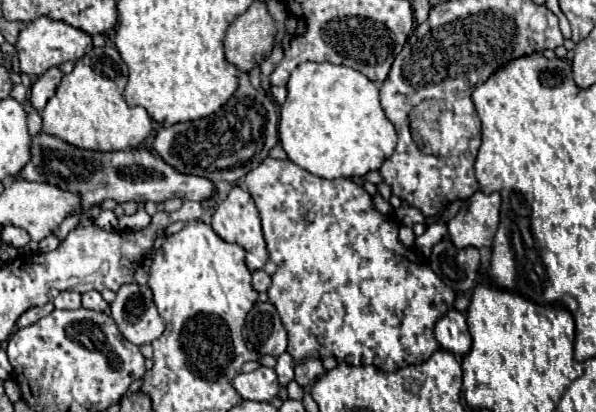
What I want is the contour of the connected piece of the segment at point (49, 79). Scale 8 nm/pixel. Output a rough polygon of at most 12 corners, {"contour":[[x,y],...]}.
{"contour":[[58,67],[44,71],[30,89],[30,103],[42,111],[62,79]]}

